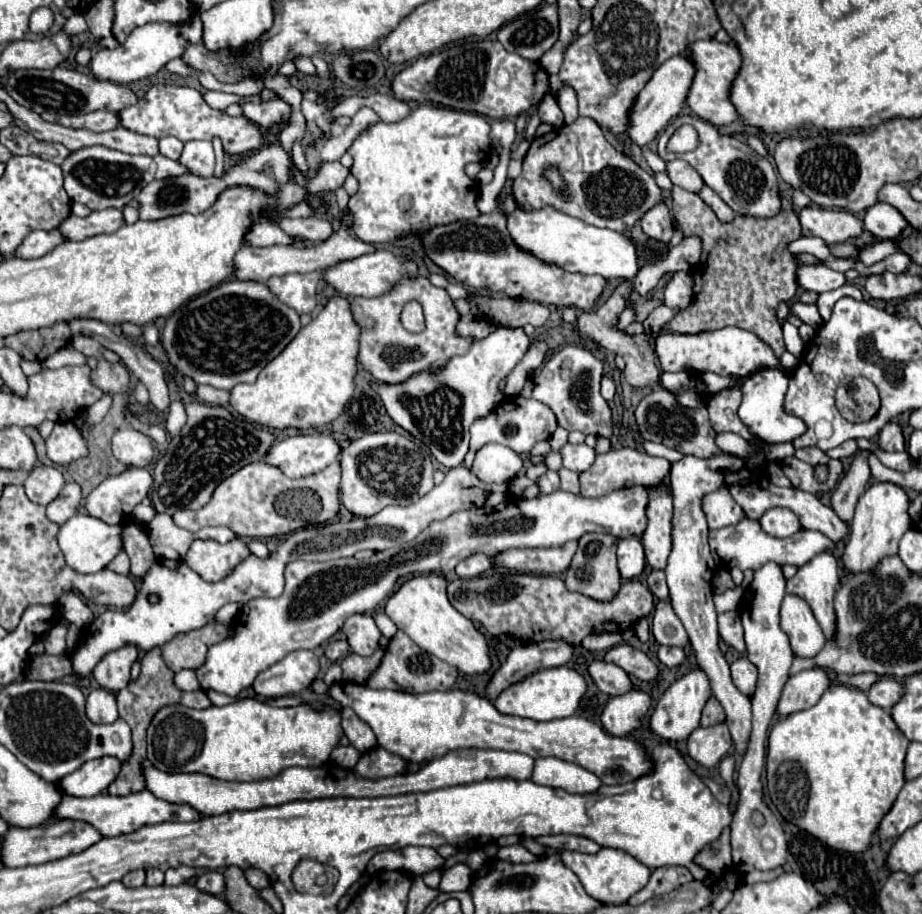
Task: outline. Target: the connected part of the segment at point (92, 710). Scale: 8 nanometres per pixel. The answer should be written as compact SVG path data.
M95 689L87 695L87 717L93 723L113 723L117 719L115 695L107 689Z

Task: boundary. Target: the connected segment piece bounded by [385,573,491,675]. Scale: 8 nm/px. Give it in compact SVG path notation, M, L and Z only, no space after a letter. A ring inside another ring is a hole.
M417 575L401 585L399 591L395 591L387 603L385 613L389 619L405 631L423 651L429 651L431 655L447 661L449 665L457 667L459 671L467 675L483 675L491 669L491 655L489 645L483 633L475 629L475 625L463 617L447 599L447 581L437 575Z

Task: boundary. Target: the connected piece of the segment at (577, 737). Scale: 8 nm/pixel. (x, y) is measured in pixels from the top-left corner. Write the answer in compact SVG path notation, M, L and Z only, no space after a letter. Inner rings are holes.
M339 681L329 689L329 693L341 707L355 709L355 713L373 729L377 743L383 749L419 765L427 763L429 759L439 759L441 755L447 755L459 747L475 747L519 751L531 755L533 759L553 755L593 771L605 785L629 783L643 777L645 773L653 773L653 761L641 743L625 737L613 737L597 723L581 715L553 721L533 721L525 717L503 715L487 697L461 689L413 695L391 689L369 689L367 685Z

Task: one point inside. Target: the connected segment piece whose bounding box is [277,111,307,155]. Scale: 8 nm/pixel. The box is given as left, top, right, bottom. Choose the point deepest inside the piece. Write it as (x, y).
(297, 130)

